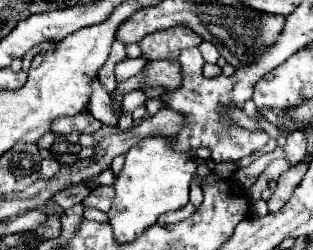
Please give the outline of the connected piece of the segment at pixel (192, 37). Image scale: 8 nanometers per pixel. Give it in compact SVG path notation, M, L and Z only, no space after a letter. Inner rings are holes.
M184 26L168 28L154 32L152 36L144 36L140 40L140 50L144 60L176 60L180 50L190 46L200 46L202 38Z

